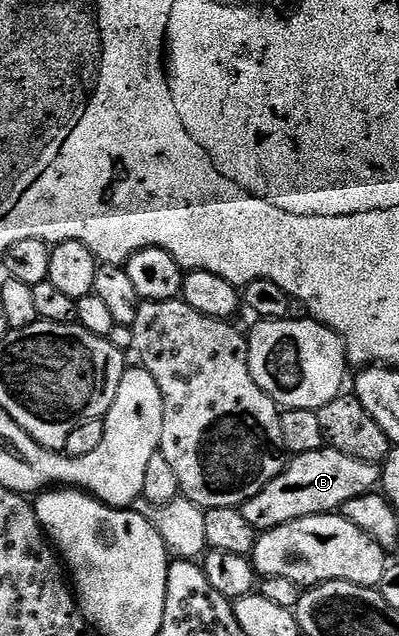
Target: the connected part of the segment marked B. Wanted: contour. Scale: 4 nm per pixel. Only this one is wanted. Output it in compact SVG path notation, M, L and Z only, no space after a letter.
M323 447L311 454L293 456L279 473L255 498L240 507L243 518L257 528L258 533L295 522L299 518L336 513L351 498L374 491L381 479L382 469L359 458L351 458L339 450Z

